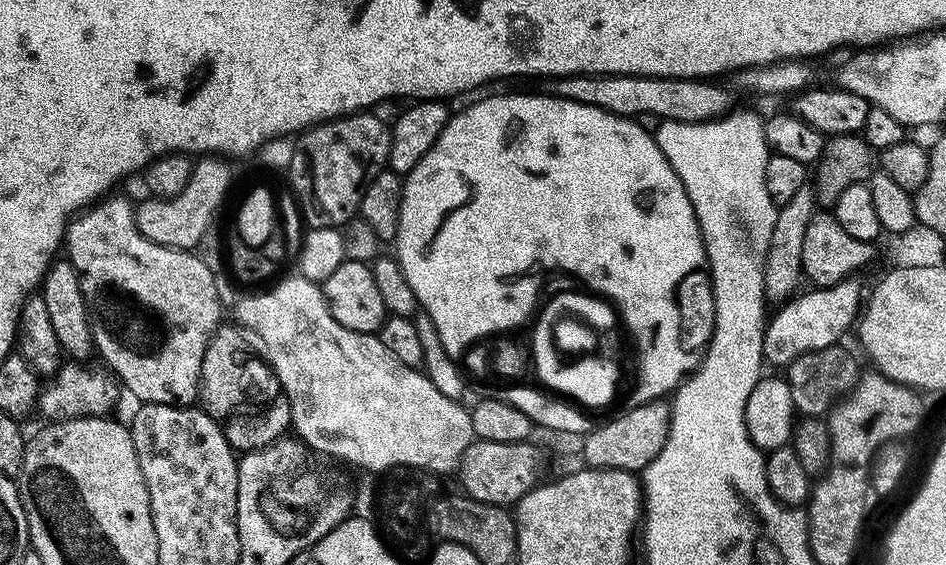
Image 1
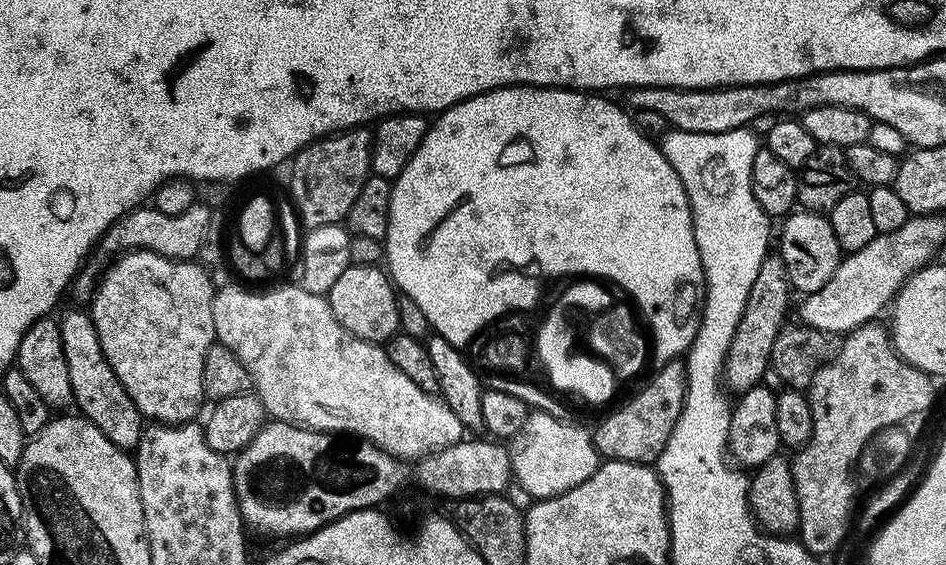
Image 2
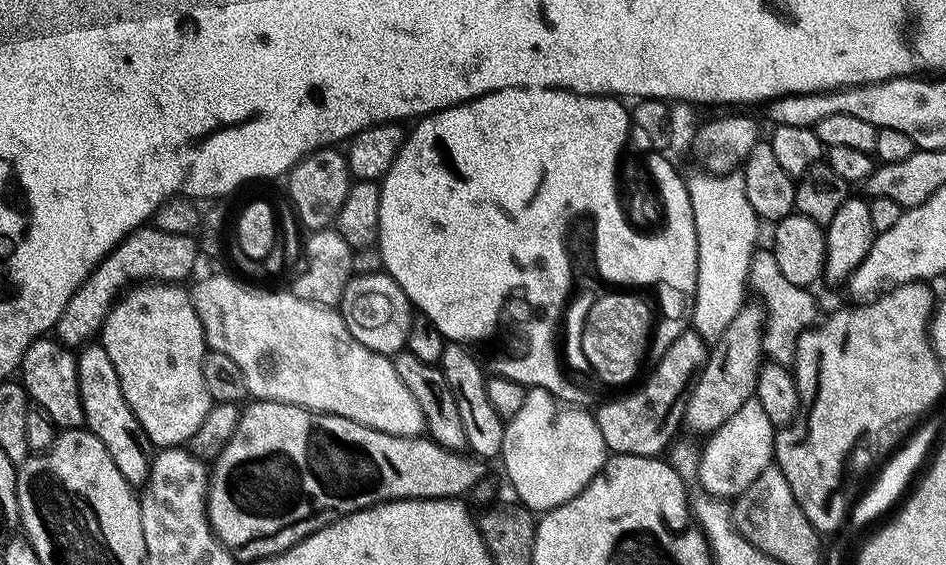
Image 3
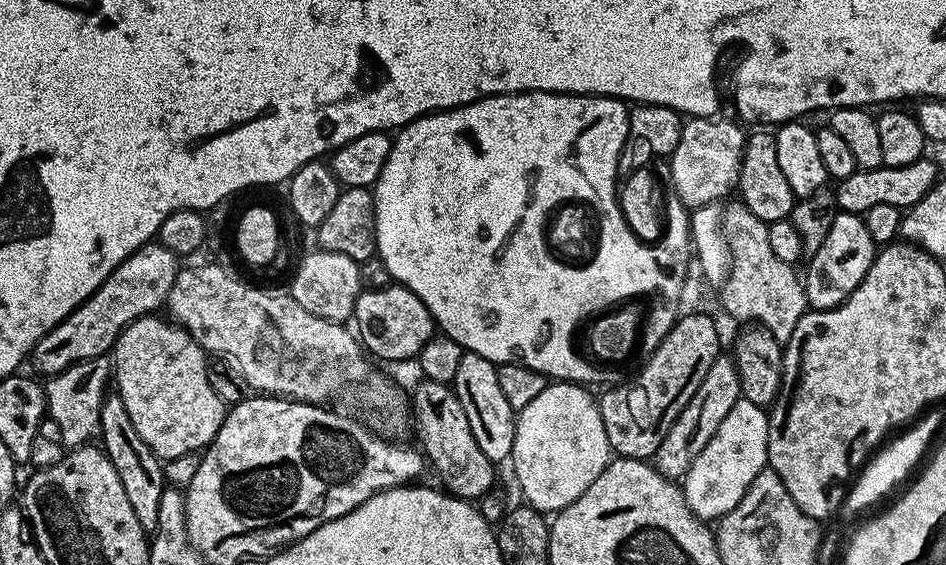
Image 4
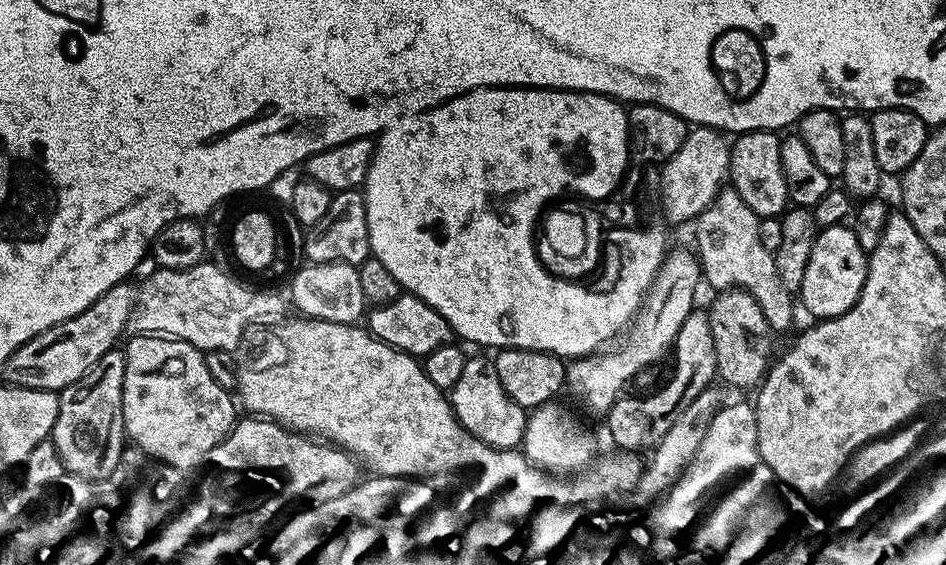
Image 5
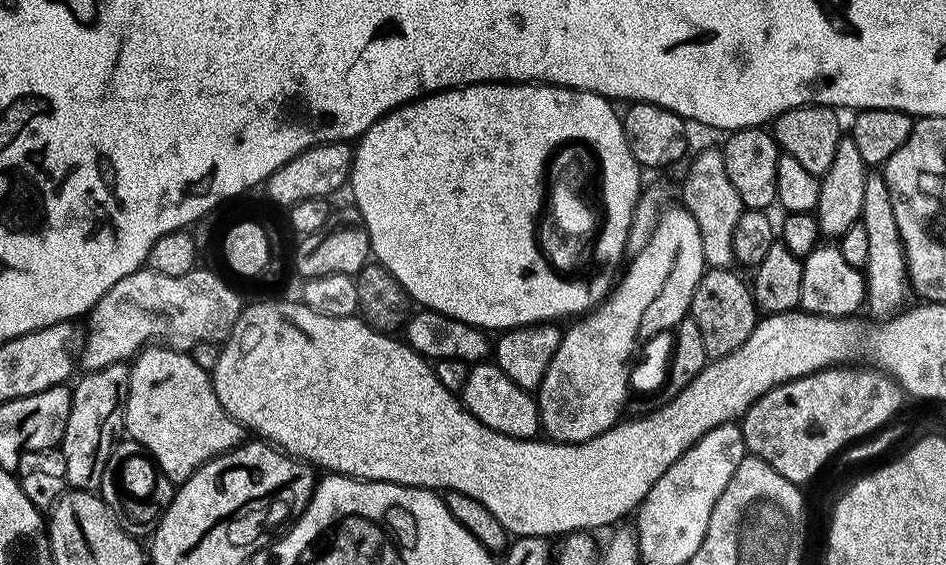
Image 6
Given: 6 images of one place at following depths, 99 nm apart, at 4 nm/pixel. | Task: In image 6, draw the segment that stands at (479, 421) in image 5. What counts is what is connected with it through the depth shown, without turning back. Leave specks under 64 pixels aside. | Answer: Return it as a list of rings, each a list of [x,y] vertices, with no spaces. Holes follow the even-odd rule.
[[[481,362],[469,367],[462,403],[478,422],[507,436],[531,440],[541,431],[540,406],[537,397],[522,386],[514,386],[495,362]]]

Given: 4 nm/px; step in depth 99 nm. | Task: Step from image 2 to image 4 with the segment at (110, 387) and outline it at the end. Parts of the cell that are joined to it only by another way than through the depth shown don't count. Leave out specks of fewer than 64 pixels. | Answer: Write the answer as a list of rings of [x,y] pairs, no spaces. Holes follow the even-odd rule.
[[[108,394],[104,397],[98,440],[110,458],[114,470],[118,470],[122,490],[125,491],[126,498],[137,515],[139,525],[142,526],[145,535],[153,535],[157,530],[158,510],[166,487],[164,464],[160,457],[154,454],[154,450],[150,450],[150,446],[142,442],[138,430],[134,430],[134,422],[130,422],[130,413],[126,411],[126,406],[118,394]]]

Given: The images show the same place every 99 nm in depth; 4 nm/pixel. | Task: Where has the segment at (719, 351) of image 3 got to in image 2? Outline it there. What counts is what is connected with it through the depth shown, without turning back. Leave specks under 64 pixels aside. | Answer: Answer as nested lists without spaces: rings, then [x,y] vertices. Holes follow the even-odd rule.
[[[770,254],[758,266],[758,278],[754,278],[754,286],[750,286],[750,298],[746,300],[746,310],[742,314],[742,322],[734,334],[734,342],[730,342],[728,361],[724,363],[723,383],[743,394],[757,387],[764,375],[769,375],[772,362],[772,351],[778,334],[786,327],[784,320],[788,316],[788,303],[794,297],[794,289],[788,282],[788,274],[783,259],[779,254]]]

